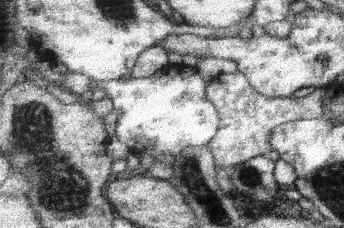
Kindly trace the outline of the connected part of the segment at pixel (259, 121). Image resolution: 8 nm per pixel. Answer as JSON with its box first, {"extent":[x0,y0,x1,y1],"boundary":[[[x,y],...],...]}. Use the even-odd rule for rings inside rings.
{"extent":[208,72,327,168],"boundary":[[[244,72],[223,73],[212,78],[208,85],[208,98],[215,104],[222,121],[218,133],[210,142],[209,149],[217,168],[237,166],[259,155],[267,155],[274,150],[271,144],[271,132],[286,122],[321,118],[326,112],[325,98],[327,87],[314,90],[304,97],[269,98],[261,94],[250,83]]]}

